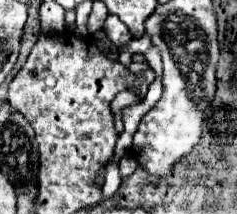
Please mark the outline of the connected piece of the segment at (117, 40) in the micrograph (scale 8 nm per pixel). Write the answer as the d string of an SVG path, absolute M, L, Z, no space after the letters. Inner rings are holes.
M109 16L109 18L105 20L103 32L107 34L109 42L113 42L117 48L119 48L123 42L129 42L129 40L131 40L127 26L125 26L117 16Z

